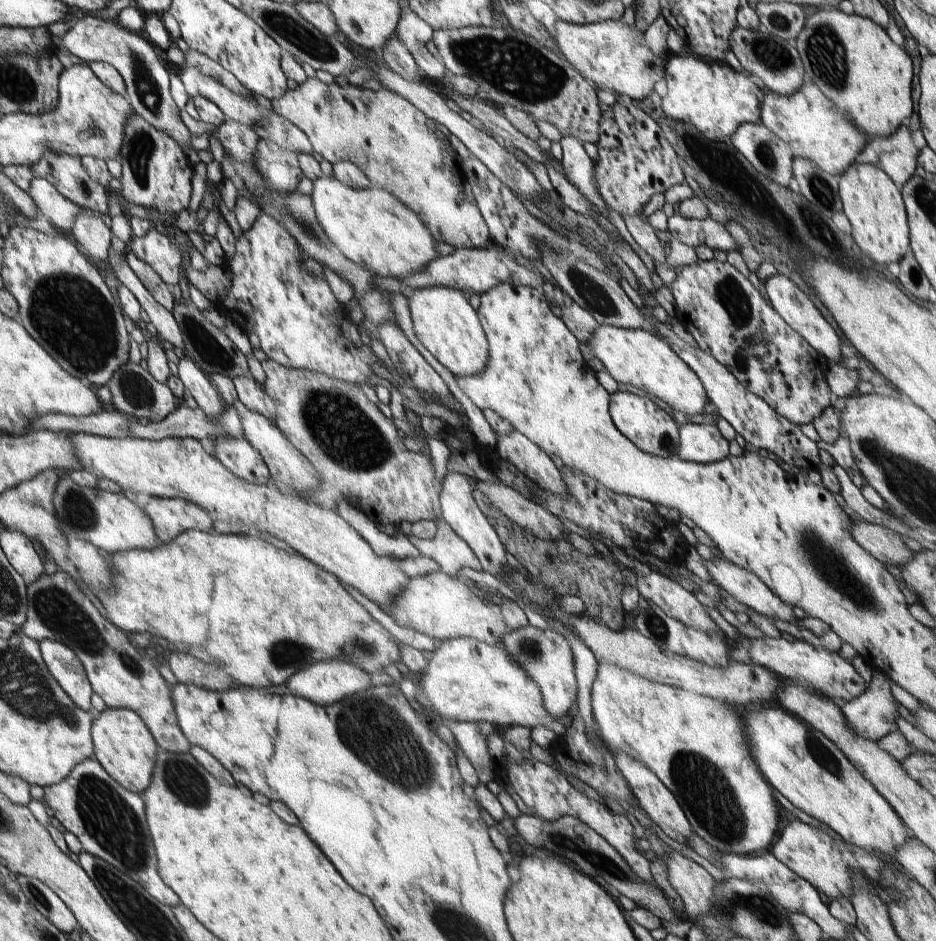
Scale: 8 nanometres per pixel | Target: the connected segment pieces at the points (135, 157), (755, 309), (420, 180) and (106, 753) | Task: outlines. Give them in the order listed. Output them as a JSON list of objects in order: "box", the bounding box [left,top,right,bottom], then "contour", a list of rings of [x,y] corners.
[{"box":[115,110,193,218],"contour":[[[133,110],[127,116],[127,126],[123,126],[123,146],[115,160],[121,166],[121,176],[117,180],[121,184],[119,196],[125,202],[143,206],[147,210],[155,210],[159,214],[169,212],[175,218],[179,212],[187,208],[193,166],[183,156],[181,146],[171,136],[167,136],[167,132],[155,128]]]},{"box":[669,258,833,426],"contour":[[[715,258],[677,268],[675,274],[677,278],[669,286],[675,298],[675,320],[747,390],[795,426],[813,422],[833,406],[829,402],[827,360],[775,314],[745,276]]]},{"box":[271,78,491,248],"contour":[[[307,78],[295,90],[287,90],[283,98],[271,100],[273,112],[287,118],[297,126],[309,140],[311,148],[323,156],[323,160],[335,162],[353,162],[369,178],[373,188],[393,194],[403,206],[419,216],[423,226],[431,232],[437,242],[445,242],[459,248],[485,248],[491,244],[491,234],[485,226],[485,220],[477,208],[475,194],[463,176],[461,158],[453,152],[447,138],[435,128],[435,122],[429,120],[415,104],[391,90],[365,90],[363,86],[337,86],[323,84],[317,78]]]},{"box":[91,708,157,794],"contour":[[[105,708],[103,712],[95,712],[91,722],[91,740],[93,740],[93,758],[107,770],[107,774],[119,782],[129,792],[141,794],[151,784],[151,774],[155,770],[157,742],[153,734],[147,730],[147,724],[139,714],[127,708]]]}]

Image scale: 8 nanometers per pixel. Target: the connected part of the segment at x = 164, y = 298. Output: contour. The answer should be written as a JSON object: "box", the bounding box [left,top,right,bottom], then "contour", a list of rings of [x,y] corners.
{"box":[123,250,175,314],"contour":[[[125,250],[125,256],[123,256],[125,260],[127,260],[127,264],[131,266],[131,270],[133,270],[133,274],[139,278],[139,282],[149,290],[149,294],[163,306],[163,308],[167,308],[171,314],[173,314],[173,310],[175,310],[175,302],[173,302],[173,298],[171,298],[171,288],[163,282],[163,278],[159,278],[159,274],[155,274],[155,270],[151,268],[151,266],[147,266],[145,262],[141,262],[133,252],[129,252],[129,250]]]}

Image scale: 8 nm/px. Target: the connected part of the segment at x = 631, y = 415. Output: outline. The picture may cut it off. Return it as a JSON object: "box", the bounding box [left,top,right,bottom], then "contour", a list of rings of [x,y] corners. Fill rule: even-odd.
{"box":[609,390,679,458],"contour":[[[617,390],[615,394],[611,394],[611,400],[609,400],[609,416],[615,428],[625,438],[629,438],[641,452],[647,452],[651,456],[661,456],[661,458],[673,458],[677,454],[679,426],[673,422],[673,416],[665,414],[649,398]]]}

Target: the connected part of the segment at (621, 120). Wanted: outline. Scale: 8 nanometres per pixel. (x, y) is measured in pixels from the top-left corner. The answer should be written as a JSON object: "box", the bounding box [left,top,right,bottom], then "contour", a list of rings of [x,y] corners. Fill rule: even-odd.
{"box":[595,98,683,216],"contour":[[[617,98],[607,112],[603,112],[599,120],[599,142],[597,142],[597,162],[595,162],[595,178],[599,184],[599,194],[605,200],[605,206],[611,206],[619,216],[637,216],[643,212],[643,206],[655,196],[663,194],[673,184],[683,184],[683,174],[677,164],[677,156],[673,146],[663,138],[661,128],[639,108],[631,98]]]}

